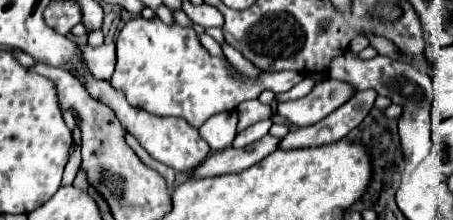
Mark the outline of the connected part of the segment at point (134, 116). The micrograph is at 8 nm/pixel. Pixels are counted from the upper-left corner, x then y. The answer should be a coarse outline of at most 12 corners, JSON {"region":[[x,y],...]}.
{"region":[[87,82],[155,160],[189,172],[211,152],[183,118],[135,110],[111,82]]}

